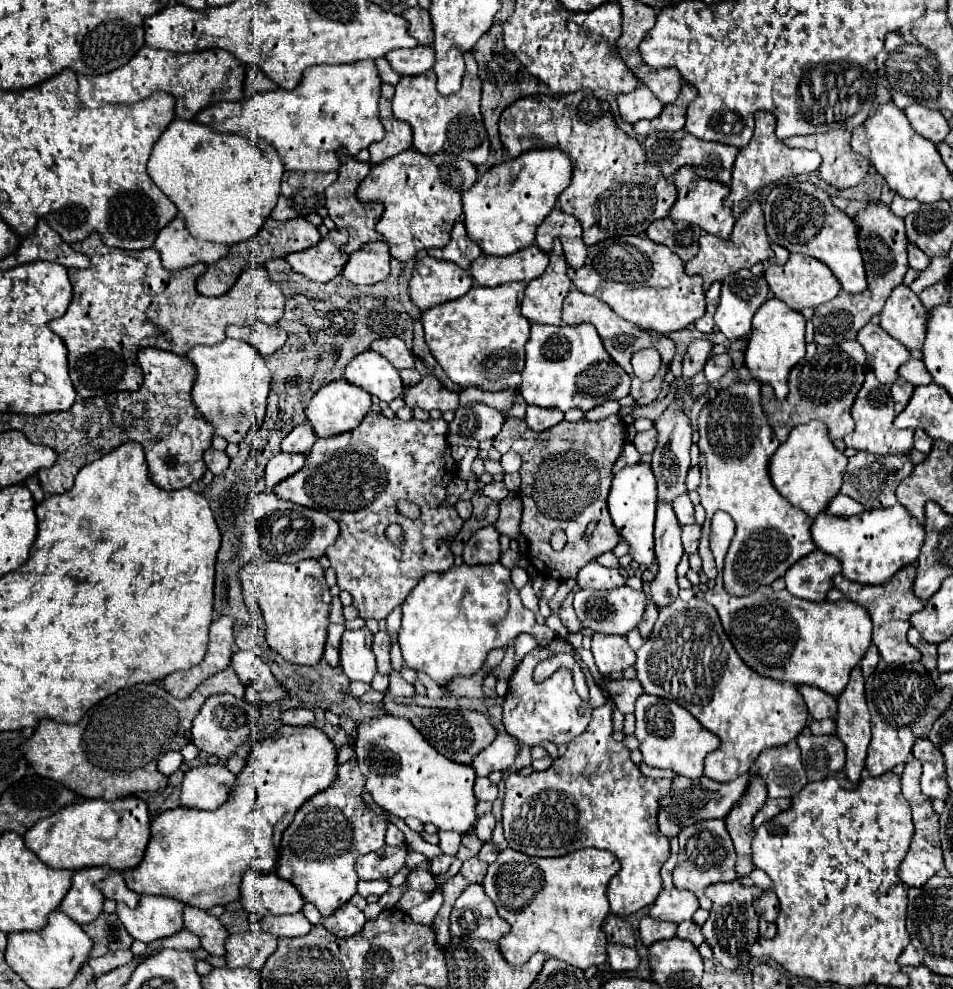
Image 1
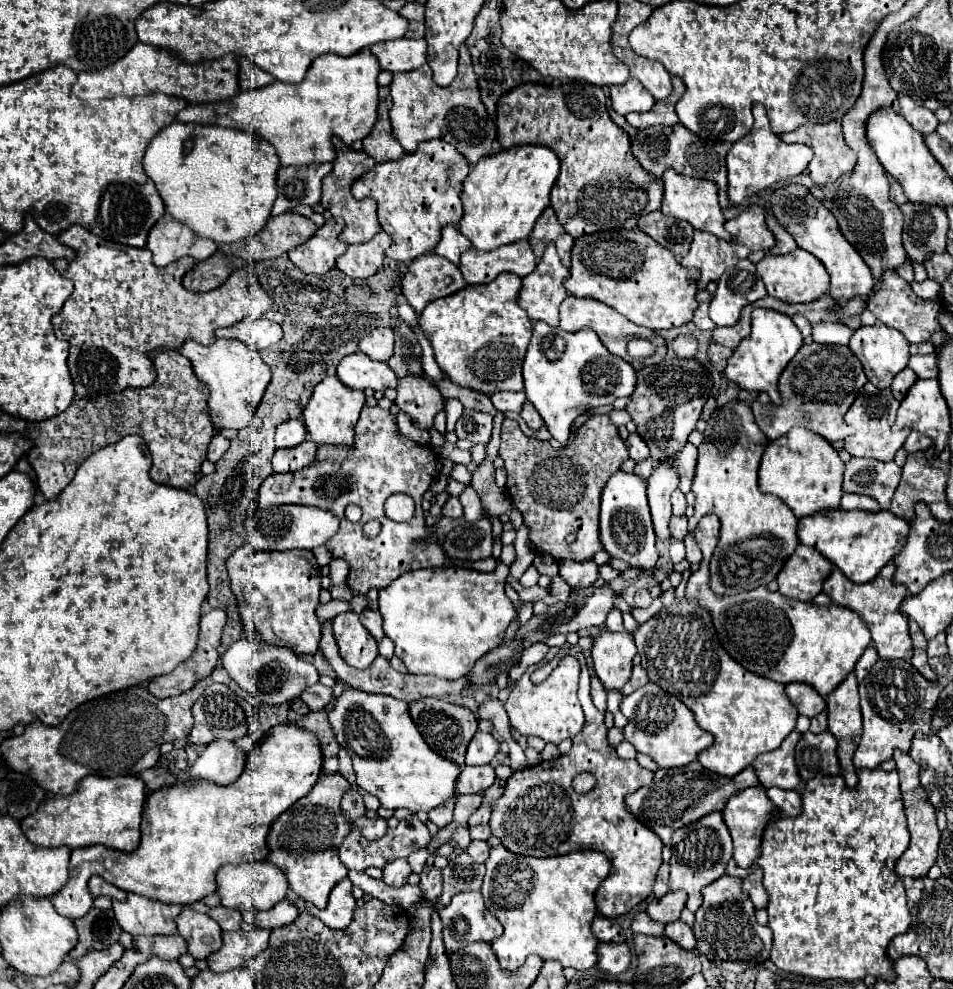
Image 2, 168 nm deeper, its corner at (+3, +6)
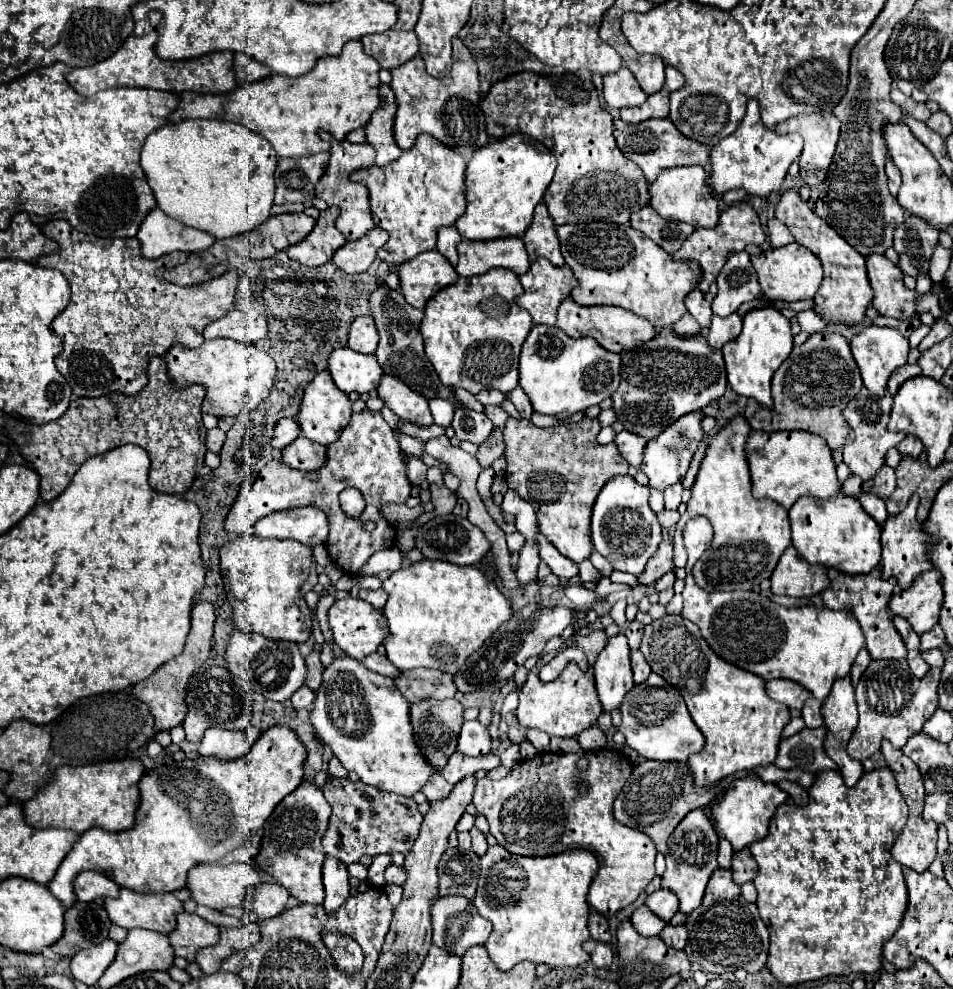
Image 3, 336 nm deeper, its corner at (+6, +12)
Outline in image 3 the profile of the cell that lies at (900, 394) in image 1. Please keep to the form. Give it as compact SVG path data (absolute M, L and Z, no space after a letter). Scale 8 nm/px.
M903 364L901 368L897 368L897 370L891 374L891 378L889 378L889 384L887 384L889 392L895 396L895 394L897 394L897 390L901 388L901 384L903 384L905 380L909 380L909 378L915 378L915 376L919 376L919 374L921 374L921 368L919 368L919 364Z

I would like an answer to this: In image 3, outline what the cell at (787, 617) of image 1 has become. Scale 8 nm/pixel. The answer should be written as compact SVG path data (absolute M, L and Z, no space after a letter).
M705 516L691 518L683 530L685 548L689 554L687 560L687 578L685 578L685 590L683 590L683 616L691 622L695 622L707 640L707 644L715 650L717 656L723 660L749 670L763 680L775 680L775 678L787 678L797 684L803 684L817 700L825 700L833 682L847 676L857 652L861 646L865 646L865 636L861 632L861 626L857 624L857 618L849 610L829 610L829 608L815 608L815 606L797 606L797 608L785 608L775 602L771 602L767 596L749 590L735 590L735 592L705 592L695 584L693 578L693 564L701 558L701 554L709 548L713 540L713 526Z

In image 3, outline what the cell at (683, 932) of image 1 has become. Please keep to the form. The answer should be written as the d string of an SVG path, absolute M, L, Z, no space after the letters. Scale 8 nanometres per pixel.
M667 924L667 926L663 928L663 932L659 934L659 938L661 938L667 946L671 946L671 948L675 948L675 950L683 950L683 948L687 946L687 940L689 940L687 928L685 928L685 926L673 926L673 924Z

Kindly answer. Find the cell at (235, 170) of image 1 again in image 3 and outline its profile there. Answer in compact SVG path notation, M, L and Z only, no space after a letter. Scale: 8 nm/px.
M195 118L165 124L145 140L141 150L141 168L155 194L157 206L165 214L173 216L175 220L181 220L183 224L189 224L191 228L209 232L215 238L229 238L249 232L271 216L275 194L273 174L277 168L277 154L263 136L253 134L239 122L235 124Z

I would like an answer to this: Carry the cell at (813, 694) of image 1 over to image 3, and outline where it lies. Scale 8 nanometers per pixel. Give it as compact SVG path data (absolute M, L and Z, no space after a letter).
M773 680L767 682L767 692L769 698L789 706L789 708L803 708L805 700L811 696L811 692L807 688L803 688L801 684L793 682L793 680Z

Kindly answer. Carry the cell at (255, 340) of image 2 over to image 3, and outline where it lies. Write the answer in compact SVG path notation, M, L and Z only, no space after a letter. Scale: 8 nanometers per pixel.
M233 308L225 318L219 318L217 322L211 322L203 336L207 340L211 338L233 338L243 344L255 344L257 340L267 336L267 320L249 320L241 310Z

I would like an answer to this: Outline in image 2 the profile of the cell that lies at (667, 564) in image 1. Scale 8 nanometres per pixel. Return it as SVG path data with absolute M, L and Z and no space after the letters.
M676 454L672 458L666 458L664 462L658 462L652 470L652 476L648 478L648 502L650 502L652 522L654 522L656 536L662 542L670 538L670 530L668 530L668 522L672 518L670 494L680 484L680 474L674 466L674 460Z

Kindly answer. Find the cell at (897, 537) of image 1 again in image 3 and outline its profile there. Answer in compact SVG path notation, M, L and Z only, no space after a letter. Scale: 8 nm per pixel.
M837 494L829 500L803 496L789 510L789 520L792 545L811 564L817 562L845 574L867 574L881 562L881 526L851 496Z

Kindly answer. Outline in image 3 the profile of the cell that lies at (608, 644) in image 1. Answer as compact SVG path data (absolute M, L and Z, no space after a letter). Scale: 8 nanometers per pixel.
M623 634L609 638L595 660L595 684L605 712L619 708L623 696L633 688L629 646Z

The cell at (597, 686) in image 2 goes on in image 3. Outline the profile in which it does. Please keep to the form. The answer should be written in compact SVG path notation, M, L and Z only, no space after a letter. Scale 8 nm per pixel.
M567 666L557 680L547 684L537 680L537 668L533 668L519 690L519 708L515 710L523 728L537 728L549 736L577 736L585 728L593 726L601 712L603 708L597 698L593 670L589 668L589 672L583 674L579 666Z

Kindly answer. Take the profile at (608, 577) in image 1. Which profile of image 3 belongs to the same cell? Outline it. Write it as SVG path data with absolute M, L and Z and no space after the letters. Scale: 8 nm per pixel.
M541 542L539 556L541 556L541 560L553 570L553 574L559 576L559 578L563 578L563 580L571 580L571 578L575 578L575 576L579 574L579 566L577 566L573 560L565 558L565 556L563 556L553 544L549 544L549 542Z

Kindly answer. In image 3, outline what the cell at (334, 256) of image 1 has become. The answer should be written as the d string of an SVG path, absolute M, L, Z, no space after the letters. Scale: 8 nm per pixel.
M331 206L325 212L319 214L315 228L309 232L305 240L299 244L289 246L285 252L301 262L303 266L321 266L331 260L335 250L339 250L347 240L345 236L335 228L335 220L339 216L339 208Z

